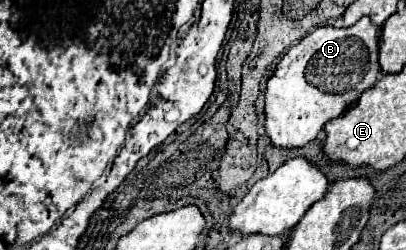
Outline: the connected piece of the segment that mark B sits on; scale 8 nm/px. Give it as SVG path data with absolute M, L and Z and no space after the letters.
M363 16L359 22L355 22L353 26L349 28L335 28L335 26L317 26L311 34L307 34L297 46L293 46L283 58L281 62L277 64L277 70L275 74L269 78L267 82L267 92L265 92L265 130L271 138L271 142L275 146L281 146L281 148L299 148L299 146L305 146L307 142L315 140L317 134L323 130L323 126L331 120L331 118L337 118L345 108L349 108L367 88L375 86L375 82L381 78L381 66L379 66L379 28L367 18Z

